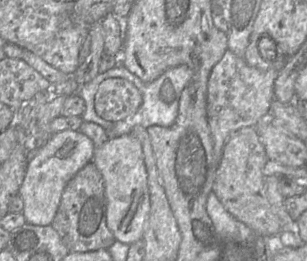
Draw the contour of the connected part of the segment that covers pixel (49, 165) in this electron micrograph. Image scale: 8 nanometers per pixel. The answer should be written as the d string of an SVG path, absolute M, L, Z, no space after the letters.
M64 130L53 134L43 146L32 153L18 190L18 195L24 202L22 214L28 224L46 226L52 223L67 183L92 161L94 151L93 141L88 136L79 130Z

